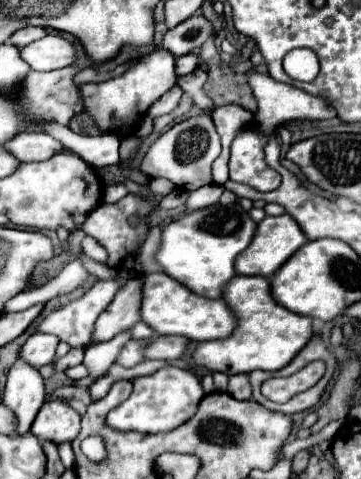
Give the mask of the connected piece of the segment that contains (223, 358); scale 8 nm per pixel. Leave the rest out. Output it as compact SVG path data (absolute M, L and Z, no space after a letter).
M235 275L235 279L231 279L231 283L223 287L223 301L237 319L233 333L219 341L215 339L197 343L193 351L193 363L209 371L227 375L249 373L255 369L277 371L285 367L313 335L313 321L309 317L291 313L273 301L269 281L265 277Z

